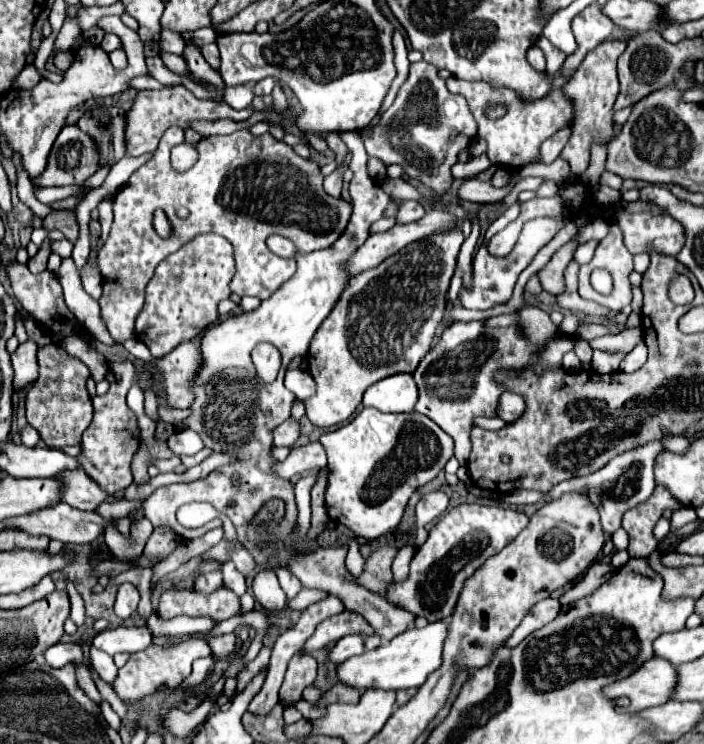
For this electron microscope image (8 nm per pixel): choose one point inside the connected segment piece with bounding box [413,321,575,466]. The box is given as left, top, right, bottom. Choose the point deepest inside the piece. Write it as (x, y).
(455, 379)

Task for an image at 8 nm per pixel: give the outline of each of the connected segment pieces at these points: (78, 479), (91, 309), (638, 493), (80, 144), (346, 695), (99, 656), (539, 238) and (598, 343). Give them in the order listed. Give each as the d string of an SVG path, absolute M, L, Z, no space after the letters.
M65 469L59 473L61 501L81 511L95 511L99 503L113 503L115 497L99 489L99 485L83 469Z
M73 257L63 259L61 269L57 271L57 277L63 285L63 293L65 293L65 303L71 309L71 313L79 319L79 323L89 329L101 343L105 345L115 345L113 337L107 333L105 323L101 319L99 313L99 303L95 299L91 299L81 285L81 277L79 277L79 269L73 261Z
M649 441L645 445L639 445L635 449L629 449L617 457L613 457L603 469L599 469L597 473L591 473L587 477L575 477L575 479L569 479L569 481L563 481L561 485L555 485L547 497L551 499L557 499L561 497L561 493L567 493L567 491L581 491L583 487L589 489L589 495L591 495L591 501L597 505L599 509L599 515L601 515L601 525L603 525L603 531L605 533L615 533L619 527L621 527L621 517L625 511L631 509L631 505L639 505L643 503L643 469L647 473L647 469L651 467L651 463L655 461L657 453L661 451L661 443L659 441Z
M65 125L51 149L45 173L35 181L41 187L83 185L99 169L95 139L77 125Z
M335 683L329 691L323 693L323 697L319 699L317 707L327 707L331 703L357 703L359 697L361 697L359 691L349 689L349 687L343 687L341 683Z
M93 647L91 649L91 663L93 663L93 667L97 669L97 673L101 675L103 681L111 683L113 677L117 677L117 667L115 667L111 655L107 655L107 653L103 653L103 651Z
M561 213L561 215L553 215L553 217L539 217L539 219L527 221L521 229L517 245L505 257L489 255L487 245L481 245L479 251L475 253L475 257L473 257L473 287L463 289L461 295L459 295L463 307L465 309L491 309L497 303L505 303L511 297L513 285L515 285L517 277L521 275L521 271L533 261L533 257L539 253L539 249L545 247L557 235L557 231L569 221L571 221L569 213Z
M631 329L631 331L621 331L619 335L613 337L599 337L589 341L591 347L595 349L605 349L605 351L623 351L629 353L637 343L643 341L643 331L641 329Z

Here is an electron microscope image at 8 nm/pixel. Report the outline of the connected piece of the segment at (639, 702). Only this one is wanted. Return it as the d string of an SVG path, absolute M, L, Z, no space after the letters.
M653 657L629 677L609 683L601 691L607 699L615 703L615 711L637 713L669 701L669 693L673 691L675 683L675 667L661 661L659 657Z

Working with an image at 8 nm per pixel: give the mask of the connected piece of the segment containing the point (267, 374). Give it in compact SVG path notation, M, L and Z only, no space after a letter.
M261 343L253 349L253 363L255 363L255 369L257 369L259 381L271 383L277 377L281 357L279 357L279 351L273 345Z

